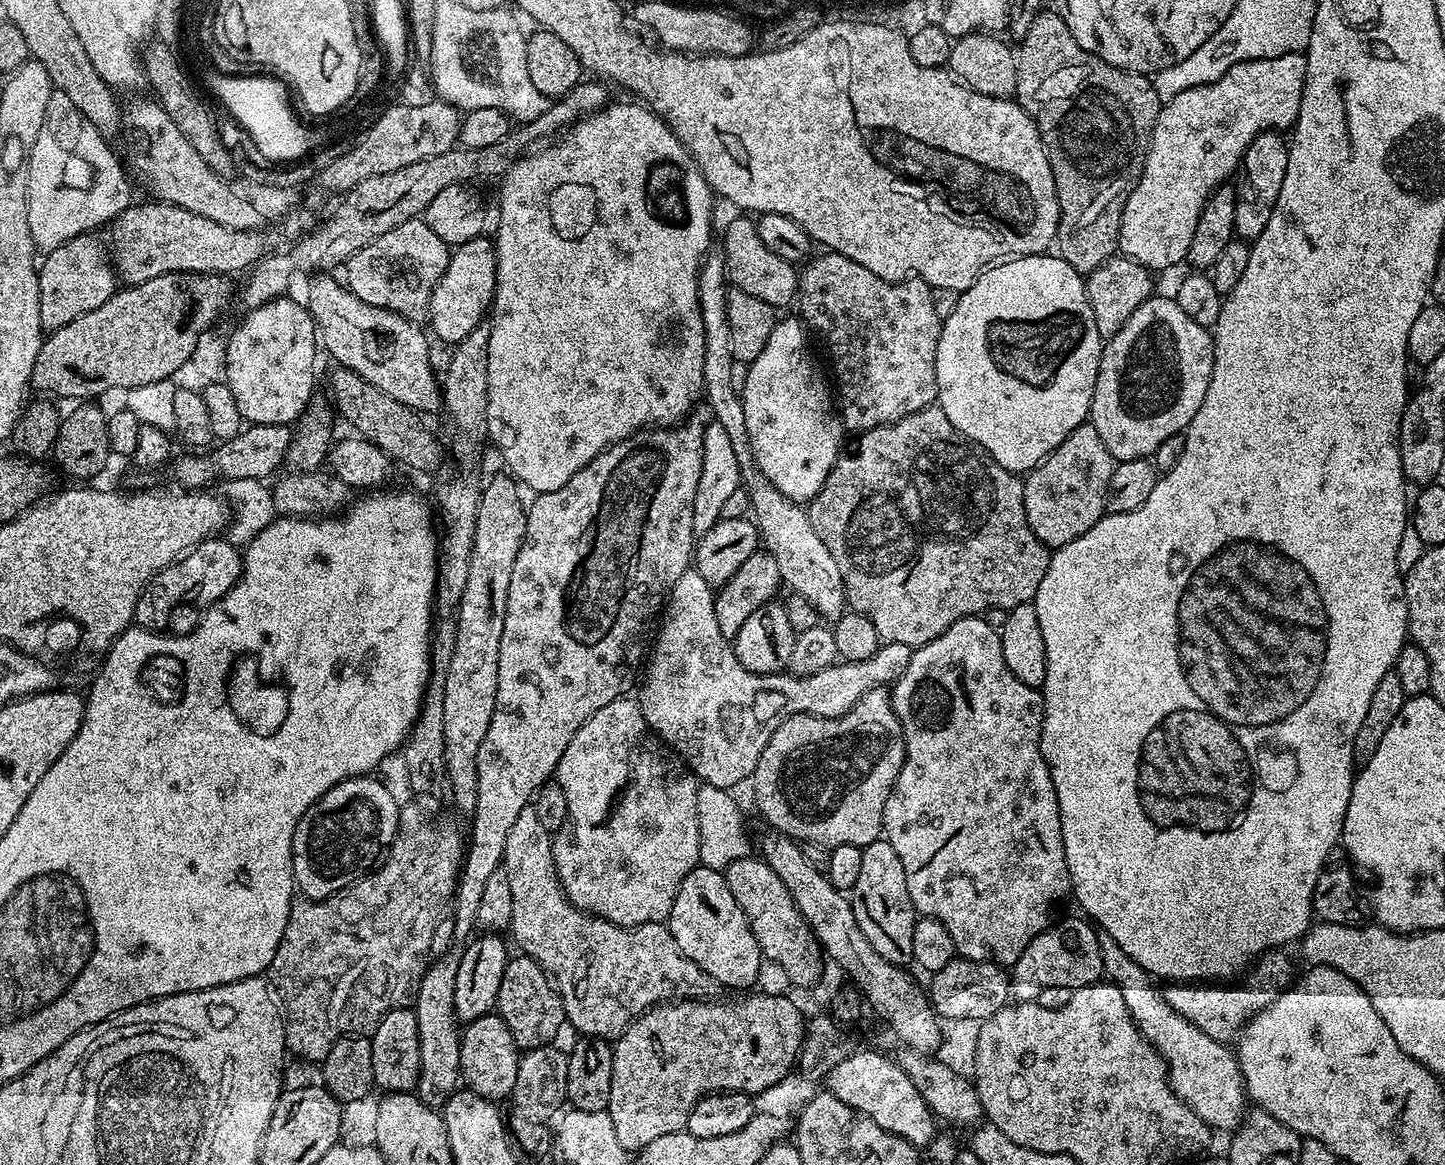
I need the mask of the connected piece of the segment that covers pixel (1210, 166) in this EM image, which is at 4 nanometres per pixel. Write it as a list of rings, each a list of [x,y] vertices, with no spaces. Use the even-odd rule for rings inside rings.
[[[1291,52],[1265,60],[1243,60],[1230,66],[1230,70],[1226,70],[1226,74],[1222,74],[1216,82],[1182,90],[1178,98],[1167,101],[1161,107],[1140,181],[1134,186],[1130,198],[1126,198],[1126,206],[1122,210],[1118,248],[1123,255],[1149,270],[1185,263],[1190,238],[1194,238],[1194,226],[1198,226],[1202,208],[1212,191],[1239,169],[1250,142],[1263,132],[1288,130],[1295,125],[1302,106],[1307,61],[1304,52]]]

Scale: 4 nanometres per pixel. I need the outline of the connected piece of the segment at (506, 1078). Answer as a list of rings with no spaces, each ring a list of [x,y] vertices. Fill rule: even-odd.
[[[489,1014],[467,1021],[460,1037],[460,1071],[463,1083],[469,1089],[493,1102],[507,1101],[518,1078],[521,1057],[514,1038],[500,1015]]]

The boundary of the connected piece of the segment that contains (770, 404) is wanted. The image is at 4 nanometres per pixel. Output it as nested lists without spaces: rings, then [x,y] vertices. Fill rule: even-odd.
[[[777,319],[770,338],[766,338],[762,354],[758,354],[758,358],[754,358],[754,362],[748,365],[746,386],[742,393],[746,427],[757,470],[761,471],[782,495],[797,502],[811,502],[818,495],[842,451],[842,420],[834,403],[834,392],[830,384],[828,389],[823,374],[816,369],[816,364],[808,353],[807,335],[809,336],[809,333],[799,319]]]

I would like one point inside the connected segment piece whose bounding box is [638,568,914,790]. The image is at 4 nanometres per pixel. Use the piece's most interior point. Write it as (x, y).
(717, 716)

